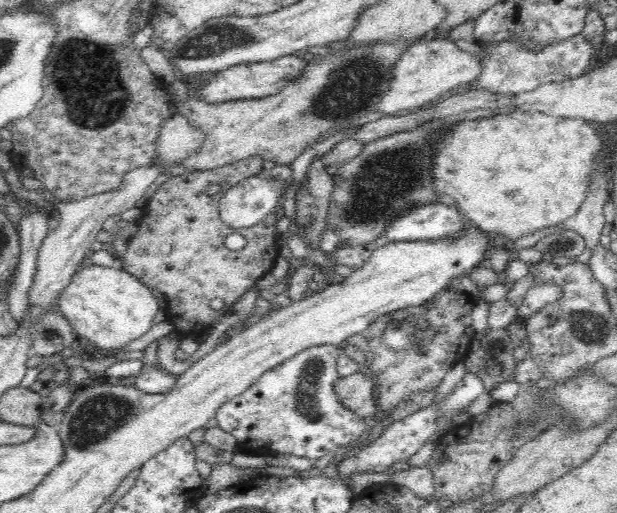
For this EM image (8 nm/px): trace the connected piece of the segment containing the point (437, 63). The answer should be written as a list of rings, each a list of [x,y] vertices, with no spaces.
[[[444,38],[423,39],[415,42],[390,70],[392,82],[377,112],[392,115],[401,110],[418,108],[440,97],[444,92],[476,80],[482,74],[482,63],[477,56],[456,46],[454,41]]]

